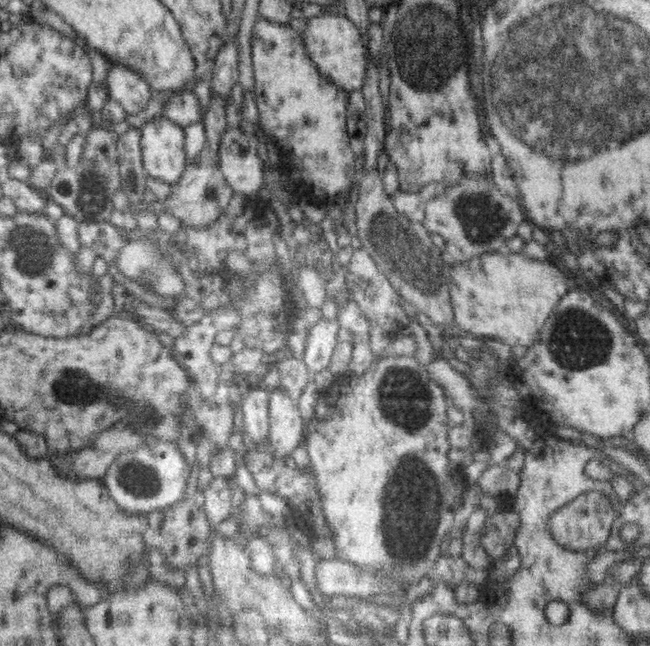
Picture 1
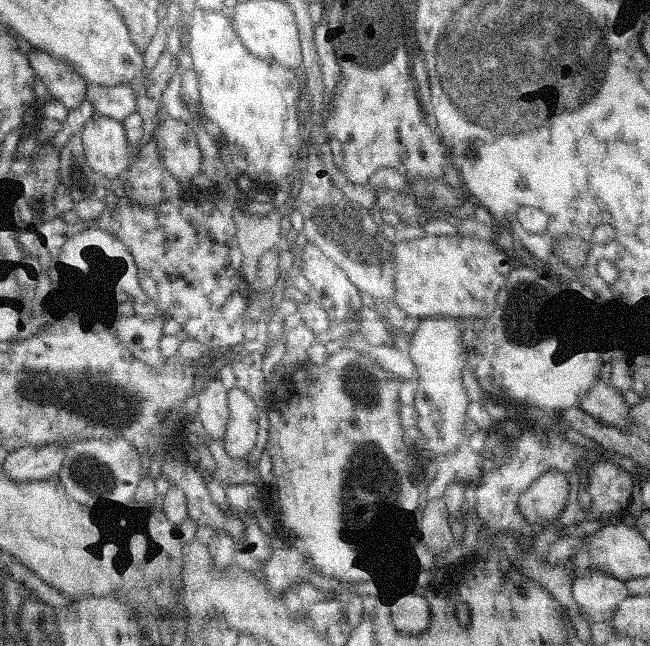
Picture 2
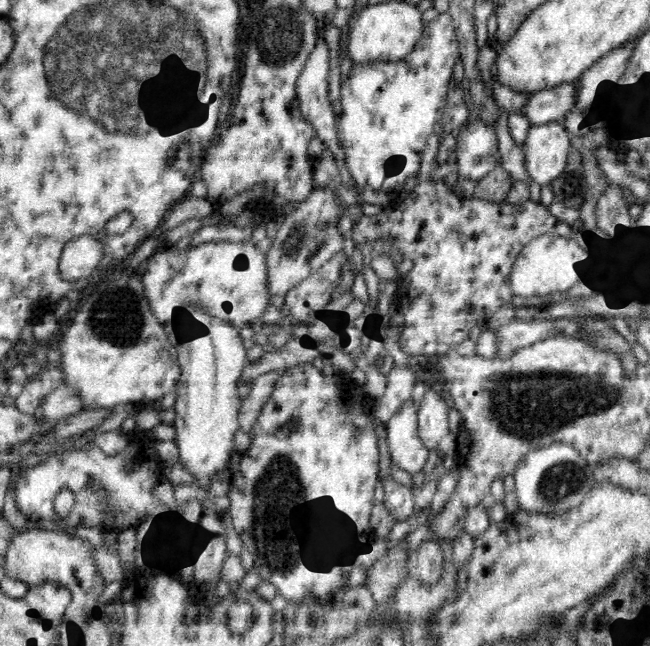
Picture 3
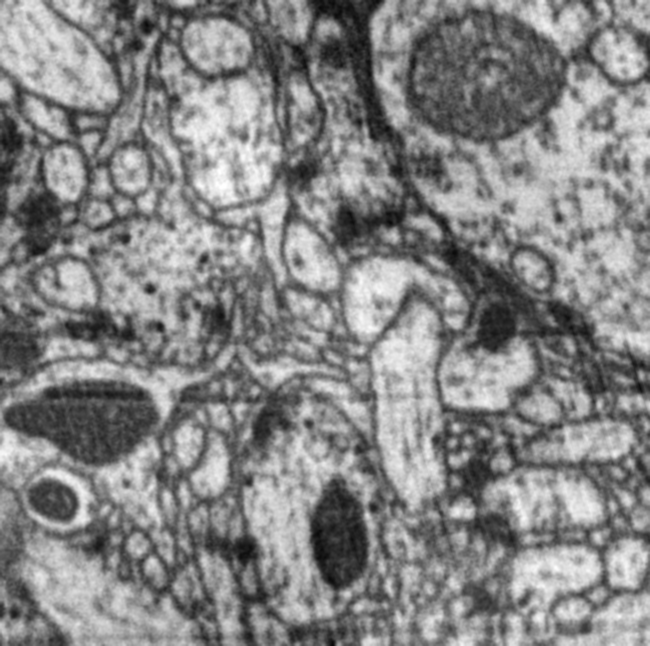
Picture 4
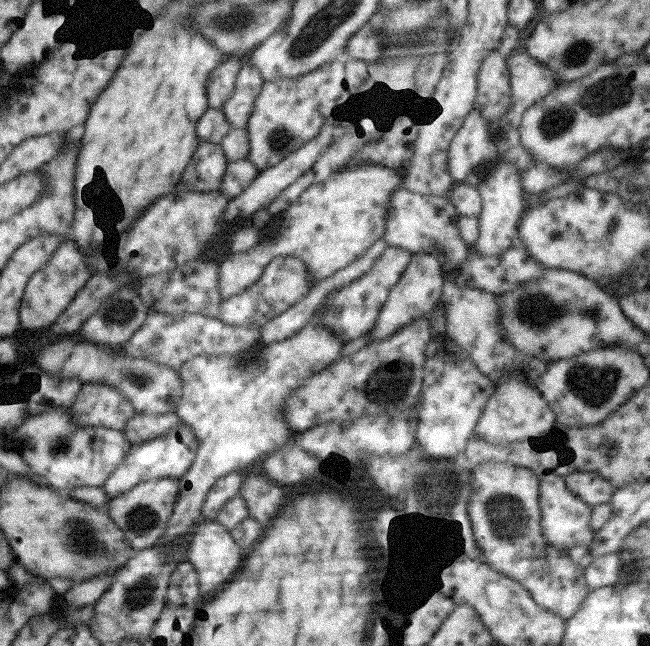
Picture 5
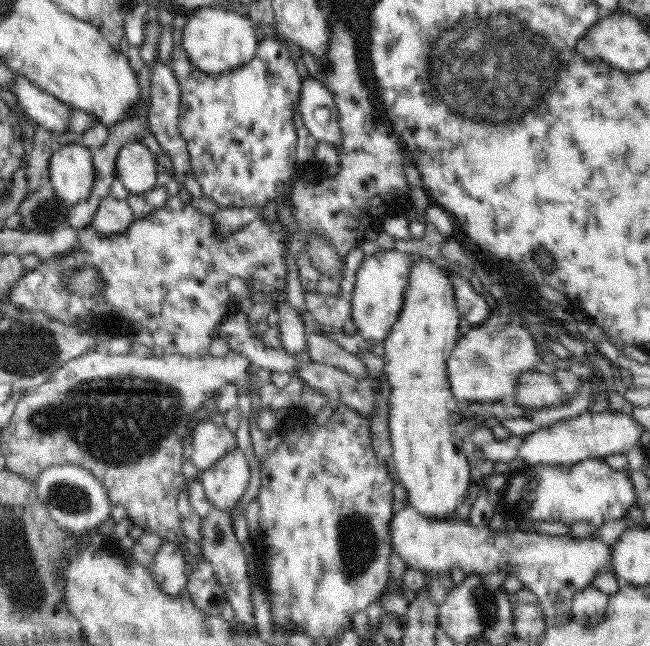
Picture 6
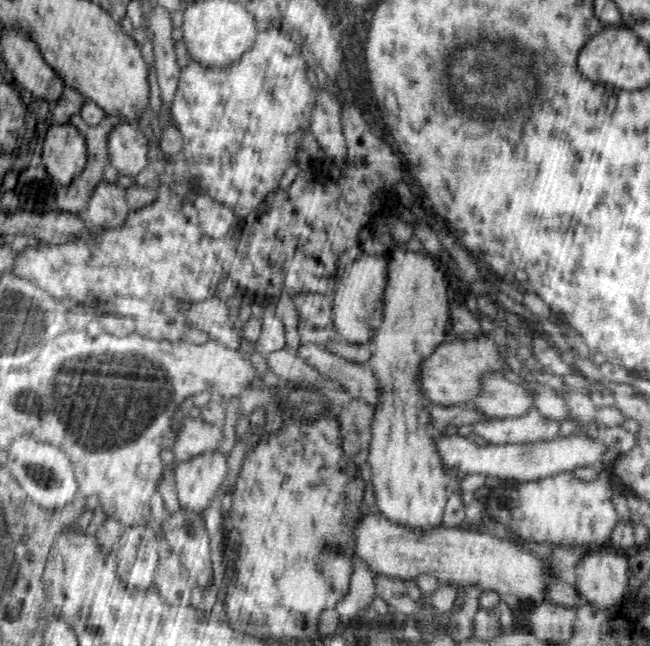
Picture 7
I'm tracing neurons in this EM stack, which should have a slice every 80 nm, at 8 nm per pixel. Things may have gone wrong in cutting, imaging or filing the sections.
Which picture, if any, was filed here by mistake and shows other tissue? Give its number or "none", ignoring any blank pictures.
5

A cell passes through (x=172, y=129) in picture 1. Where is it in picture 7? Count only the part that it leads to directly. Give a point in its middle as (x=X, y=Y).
(x=64, y=154)

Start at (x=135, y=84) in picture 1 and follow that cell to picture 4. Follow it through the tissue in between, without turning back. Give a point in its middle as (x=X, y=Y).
(x=1, y=87)

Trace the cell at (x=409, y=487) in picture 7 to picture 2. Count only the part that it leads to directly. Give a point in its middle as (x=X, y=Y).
(x=437, y=349)

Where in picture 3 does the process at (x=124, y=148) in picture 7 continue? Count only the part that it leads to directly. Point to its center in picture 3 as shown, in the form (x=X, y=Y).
(x=476, y=151)

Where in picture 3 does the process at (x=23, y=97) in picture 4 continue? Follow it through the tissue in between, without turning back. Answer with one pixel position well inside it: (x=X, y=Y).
(x=549, y=105)

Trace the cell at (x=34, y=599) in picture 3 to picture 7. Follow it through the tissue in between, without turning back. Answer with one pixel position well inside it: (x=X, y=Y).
(x=551, y=622)

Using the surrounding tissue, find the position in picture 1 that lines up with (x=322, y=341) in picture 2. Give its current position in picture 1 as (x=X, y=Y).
(x=369, y=361)

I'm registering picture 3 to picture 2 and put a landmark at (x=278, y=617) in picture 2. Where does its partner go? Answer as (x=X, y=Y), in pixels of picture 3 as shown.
(x=371, y=617)

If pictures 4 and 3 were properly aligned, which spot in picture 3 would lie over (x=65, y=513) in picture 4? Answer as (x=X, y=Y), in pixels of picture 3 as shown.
(x=552, y=500)

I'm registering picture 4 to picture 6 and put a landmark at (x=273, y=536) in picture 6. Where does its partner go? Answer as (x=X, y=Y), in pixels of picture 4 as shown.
(x=257, y=546)

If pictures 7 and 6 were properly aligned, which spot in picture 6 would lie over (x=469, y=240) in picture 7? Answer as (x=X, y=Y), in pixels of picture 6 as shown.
(x=478, y=237)

